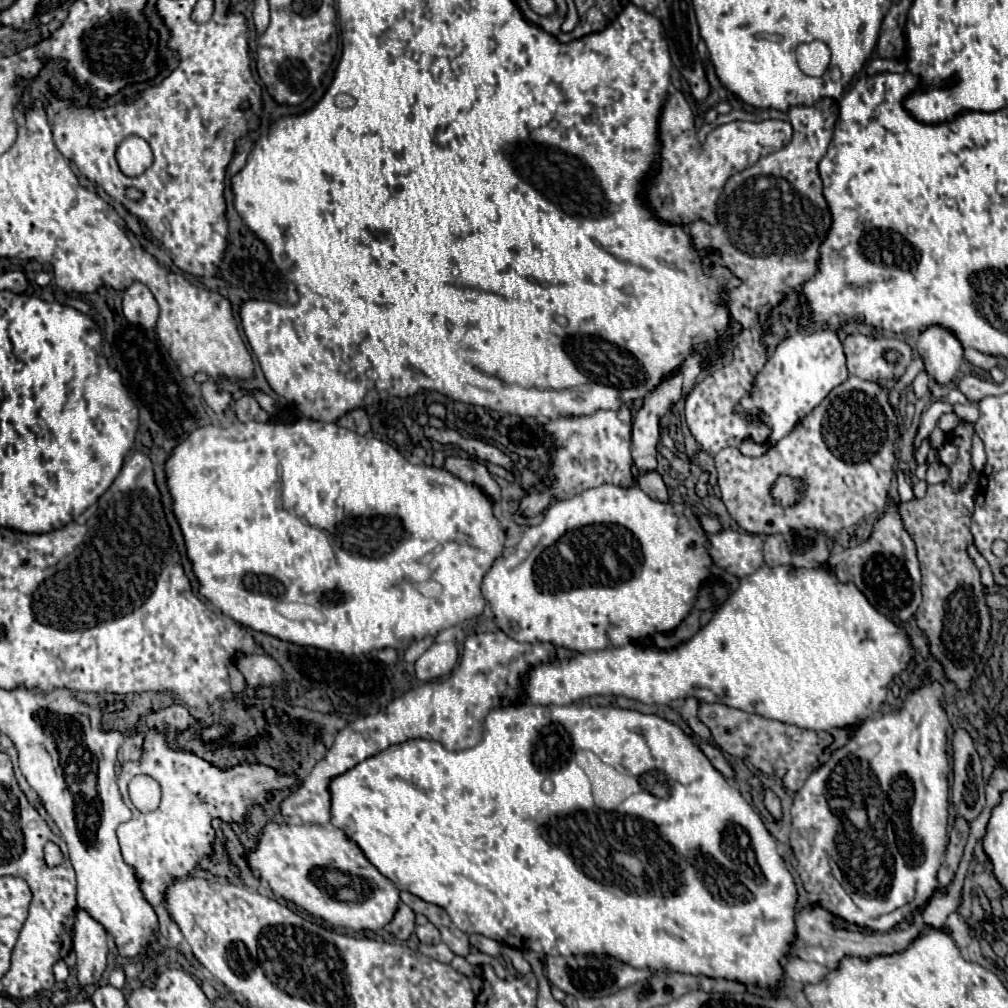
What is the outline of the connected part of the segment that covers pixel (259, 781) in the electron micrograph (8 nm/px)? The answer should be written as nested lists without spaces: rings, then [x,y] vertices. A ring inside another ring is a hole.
[[[172,704],[168,708],[152,710],[146,716],[148,732],[144,734],[142,756],[138,762],[126,762],[122,766],[118,786],[120,792],[132,810],[132,818],[126,824],[118,826],[118,840],[122,858],[136,870],[136,878],[140,880],[142,896],[158,906],[164,900],[166,888],[190,874],[190,870],[204,858],[214,854],[214,838],[216,832],[212,828],[212,820],[220,818],[222,822],[244,824],[250,808],[266,804],[274,792],[282,792],[286,788],[298,786],[296,774],[280,774],[274,768],[264,764],[236,764],[232,768],[218,768],[212,762],[196,756],[194,752],[178,752],[170,748],[170,736],[164,734],[182,734],[190,726],[196,724],[194,716],[186,706]],[[136,774],[152,776],[162,788],[162,802],[158,810],[142,814],[136,806],[132,806],[128,798],[128,782]]]

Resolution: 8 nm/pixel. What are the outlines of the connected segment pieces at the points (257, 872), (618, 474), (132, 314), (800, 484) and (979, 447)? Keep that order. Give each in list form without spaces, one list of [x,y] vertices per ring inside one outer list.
[[[266,824],[258,848],[248,854],[248,864],[254,876],[266,880],[274,894],[302,906],[312,916],[318,916],[338,930],[353,933],[384,928],[396,914],[400,902],[400,890],[378,872],[374,864],[364,856],[358,844],[340,828],[314,826],[314,824]]]
[[[628,406],[620,408],[618,412],[596,412],[592,416],[580,418],[556,418],[546,424],[546,430],[556,438],[558,448],[550,468],[550,488],[546,492],[534,492],[522,500],[520,512],[524,516],[538,516],[554,500],[576,496],[578,492],[600,484],[626,488],[634,482],[630,456],[632,422]]]
[[[134,282],[124,290],[124,316],[128,322],[140,324],[144,328],[156,326],[158,302],[144,284]]]
[[[780,474],[770,488],[770,496],[780,506],[794,506],[796,502],[802,500],[806,488],[808,488],[808,484],[802,478],[792,478],[792,476]]]
[[[974,434],[974,438],[972,438],[972,466],[974,466],[974,470],[976,470],[976,472],[982,472],[984,464],[986,464],[984,444],[982,444],[982,440]]]

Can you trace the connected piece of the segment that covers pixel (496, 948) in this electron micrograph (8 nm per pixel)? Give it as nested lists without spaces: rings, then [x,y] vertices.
[[[472,934],[472,936],[470,936],[470,944],[472,944],[474,948],[478,948],[480,952],[490,954],[490,956],[500,956],[500,950],[502,950],[496,940],[486,938],[486,936],[482,936],[482,934]]]

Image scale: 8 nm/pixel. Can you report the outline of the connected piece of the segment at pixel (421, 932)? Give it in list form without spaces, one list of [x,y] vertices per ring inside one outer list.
[[[426,922],[424,926],[418,926],[418,928],[416,928],[416,936],[420,938],[422,944],[438,944],[438,942],[440,942],[440,932],[438,932],[438,928],[436,928],[434,924],[430,924],[430,922]]]

